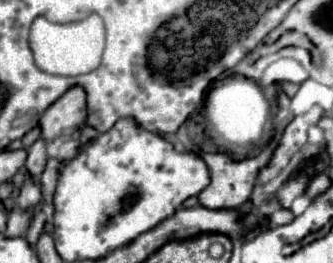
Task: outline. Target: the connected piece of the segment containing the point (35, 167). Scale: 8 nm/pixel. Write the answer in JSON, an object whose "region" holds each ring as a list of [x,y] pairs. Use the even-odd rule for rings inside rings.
{"region":[[[37,139],[29,149],[27,149],[27,153],[29,153],[29,157],[27,157],[27,163],[25,163],[25,167],[27,167],[27,171],[29,171],[29,175],[33,177],[33,179],[37,179],[41,173],[43,173],[43,169],[45,169],[45,163],[47,163],[47,151],[45,151],[45,141],[43,139]]]}

